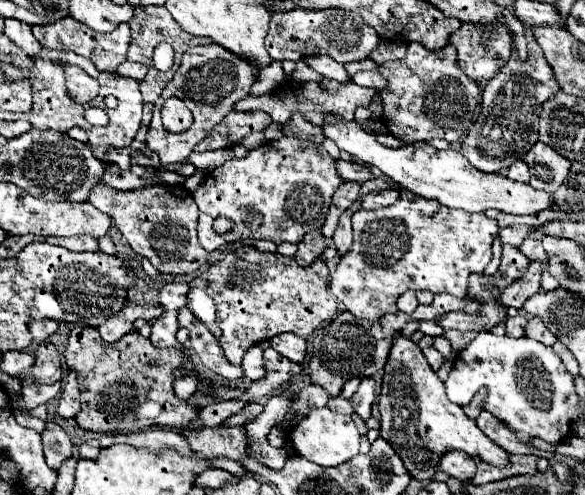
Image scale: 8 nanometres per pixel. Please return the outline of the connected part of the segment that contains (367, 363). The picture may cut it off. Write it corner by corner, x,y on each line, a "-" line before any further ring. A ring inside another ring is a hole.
439,293
435,295
435,301
431,307
427,305
419,305
415,313
397,313
397,315
385,315
383,319
371,323
371,321
361,321
355,319
351,313
339,313
337,319
333,319
329,325
321,327
315,331
315,335
311,335
309,339
309,375
311,381
325,387
327,393
331,397
337,397
345,385
345,381
349,381
353,375
357,375
361,371
361,377
369,377
373,373
377,373
379,369
385,367
387,363
387,355
391,351
391,343
395,339
395,335
413,319
421,317
421,319
433,319
435,315
447,313
447,311
459,311
465,309
465,313
477,313
479,307
483,307
483,303
479,303
477,299
455,299
455,295
447,295
447,293

